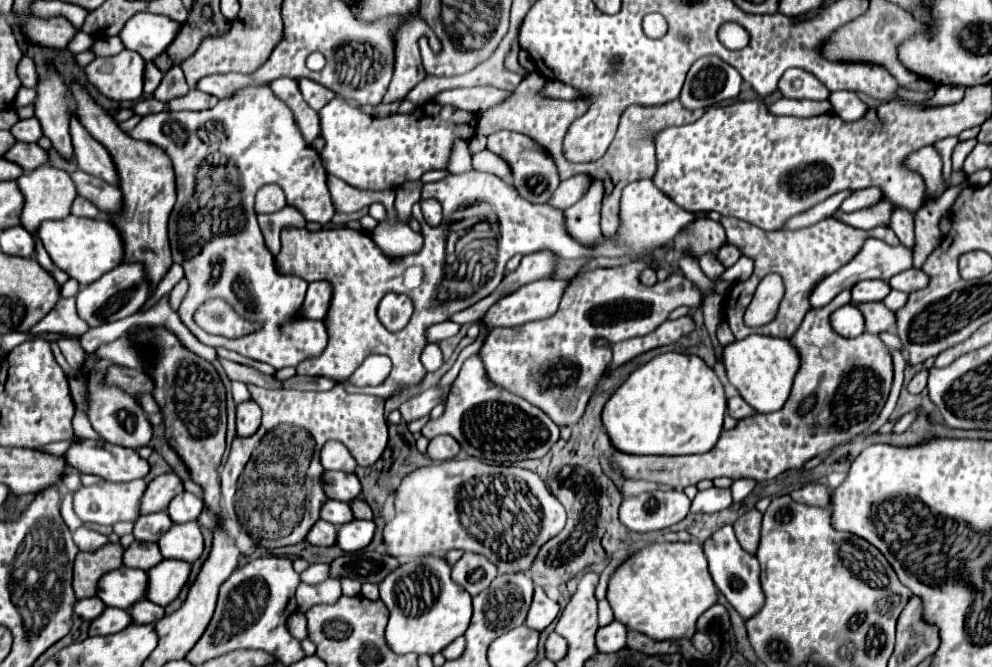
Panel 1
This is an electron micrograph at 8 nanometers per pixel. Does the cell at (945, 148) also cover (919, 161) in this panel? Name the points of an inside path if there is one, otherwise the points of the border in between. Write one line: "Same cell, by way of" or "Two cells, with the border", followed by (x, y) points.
Two cells, with the border (934, 145), (936, 149), (938, 149), (938, 152), (942, 157), (943, 182), (947, 186)

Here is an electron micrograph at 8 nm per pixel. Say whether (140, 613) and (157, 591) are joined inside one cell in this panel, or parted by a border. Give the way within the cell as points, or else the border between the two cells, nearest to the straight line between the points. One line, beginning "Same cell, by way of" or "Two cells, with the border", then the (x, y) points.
Two cells, with the border (146, 598), (148, 598), (150, 601), (153, 601), (156, 605), (160, 605), (160, 607), (164, 608)

